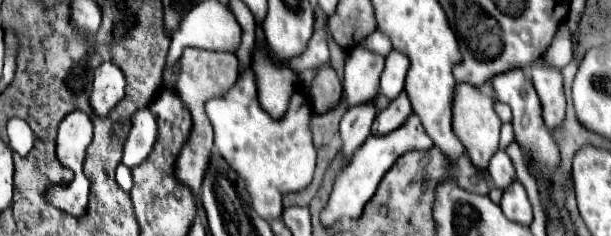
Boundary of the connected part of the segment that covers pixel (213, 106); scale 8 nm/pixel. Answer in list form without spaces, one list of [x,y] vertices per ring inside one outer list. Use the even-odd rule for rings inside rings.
[[[249,66],[241,70],[237,82],[221,98],[207,100],[205,110],[215,130],[215,148],[245,176],[255,212],[265,220],[281,218],[283,194],[303,190],[315,170],[315,146],[311,138],[313,108],[309,96],[297,86],[283,118],[273,118],[257,100],[255,72]]]

